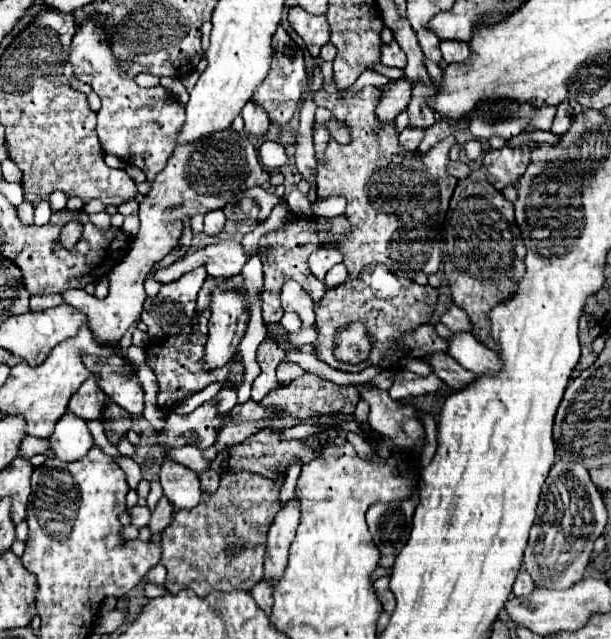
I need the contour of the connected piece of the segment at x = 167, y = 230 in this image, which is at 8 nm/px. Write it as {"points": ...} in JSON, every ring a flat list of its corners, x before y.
{"points":[[226,128,196,142,178,144,166,168,156,176,148,196,140,204,140,232,130,244,126,256,110,272,110,294,104,300,98,300,88,296,84,290,68,290,62,294,64,302,76,306,88,316,88,326,100,346,118,346,128,328,140,320,142,304,146,300,144,280,152,264,162,260,178,244,184,220,196,214,220,210,248,188,262,186,264,182,268,186,268,172,260,166,254,144,242,132]]}

